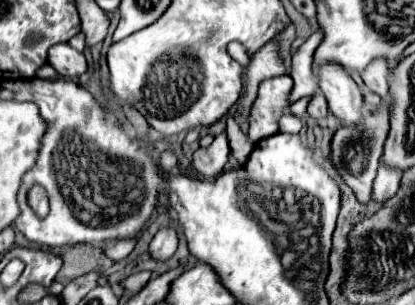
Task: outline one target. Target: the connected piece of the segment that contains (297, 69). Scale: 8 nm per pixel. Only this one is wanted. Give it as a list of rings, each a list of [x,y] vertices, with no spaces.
[[[316,30],[306,38],[306,42],[298,48],[298,52],[292,56],[292,66],[290,66],[290,78],[294,80],[294,88],[290,94],[290,102],[296,102],[298,98],[312,96],[318,92],[318,82],[312,72],[312,62],[314,62],[314,52],[322,42],[322,30]]]

